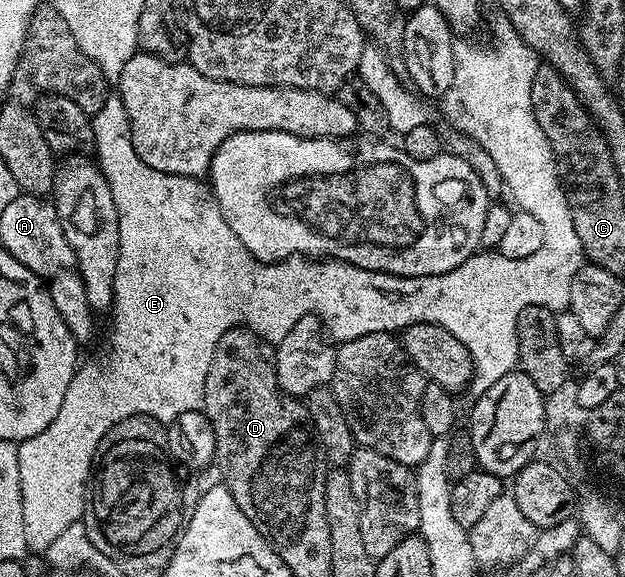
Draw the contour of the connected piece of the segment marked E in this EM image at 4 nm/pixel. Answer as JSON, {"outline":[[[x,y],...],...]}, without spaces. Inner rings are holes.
{"outline":[[[502,16],[496,18],[496,22],[491,26],[492,46],[482,46],[479,42],[461,42],[461,40],[454,43],[455,67],[453,68],[453,80],[452,86],[444,89],[441,94],[441,101],[443,100],[442,117],[453,128],[457,128],[465,133],[466,136],[472,137],[478,144],[481,144],[482,148],[489,152],[489,155],[493,156],[493,161],[497,164],[497,168],[500,169],[503,177],[506,193],[508,195],[511,193],[515,197],[516,203],[514,202],[514,205],[519,210],[529,212],[529,216],[533,216],[533,220],[537,220],[537,224],[541,224],[541,232],[543,233],[541,248],[537,248],[537,252],[533,252],[533,256],[525,256],[521,260],[509,260],[497,252],[476,252],[472,254],[469,260],[465,260],[465,264],[453,268],[447,274],[430,274],[429,276],[415,276],[414,278],[402,278],[396,274],[373,272],[365,268],[357,268],[348,262],[312,260],[302,256],[292,256],[283,259],[281,262],[259,262],[245,248],[245,244],[241,244],[241,240],[237,240],[233,228],[229,228],[229,224],[223,219],[223,214],[219,211],[219,207],[216,206],[214,197],[205,193],[204,183],[200,179],[186,178],[180,174],[170,174],[169,172],[161,172],[157,168],[149,168],[149,164],[145,164],[145,160],[141,160],[141,156],[137,156],[137,152],[131,143],[129,112],[125,112],[125,104],[117,92],[108,93],[105,104],[98,112],[91,115],[91,127],[93,128],[93,140],[95,141],[93,154],[97,159],[99,170],[109,184],[109,192],[113,192],[113,204],[117,204],[117,220],[119,221],[119,255],[117,256],[117,272],[113,280],[113,296],[115,298],[111,301],[111,309],[109,311],[109,317],[111,317],[111,343],[107,346],[107,363],[100,370],[95,366],[86,366],[86,364],[80,365],[76,369],[73,380],[69,380],[69,388],[65,388],[65,400],[61,400],[61,408],[57,411],[57,416],[53,416],[53,424],[49,424],[49,428],[45,428],[45,432],[37,432],[37,436],[18,443],[17,468],[21,468],[21,516],[25,516],[25,544],[28,551],[35,552],[35,550],[38,550],[38,552],[44,552],[49,548],[53,540],[56,540],[57,536],[65,531],[65,528],[69,528],[71,524],[80,521],[84,517],[85,511],[89,506],[89,483],[93,473],[95,449],[99,447],[100,440],[106,436],[107,431],[111,427],[116,426],[122,418],[128,418],[134,414],[147,414],[151,418],[156,418],[158,422],[166,424],[172,422],[177,416],[181,416],[181,412],[193,412],[202,407],[207,365],[213,356],[215,345],[221,340],[221,336],[225,336],[225,332],[229,332],[234,326],[246,326],[248,330],[259,334],[266,342],[277,344],[287,335],[289,328],[293,328],[293,324],[297,324],[297,320],[301,320],[301,316],[315,314],[322,320],[332,343],[350,342],[354,344],[357,336],[365,336],[370,339],[373,332],[399,332],[415,322],[437,324],[441,328],[445,328],[445,332],[453,332],[453,336],[457,336],[457,340],[461,340],[461,344],[465,344],[465,348],[469,350],[469,356],[475,365],[469,390],[475,396],[489,392],[489,388],[493,388],[493,384],[497,384],[497,380],[501,380],[501,376],[505,376],[510,370],[518,367],[517,324],[519,323],[521,312],[527,306],[544,306],[556,312],[568,309],[570,304],[570,286],[573,284],[575,274],[578,273],[581,267],[581,247],[579,245],[579,237],[575,231],[573,206],[567,203],[567,198],[563,195],[565,187],[559,181],[559,173],[555,167],[555,157],[549,148],[549,140],[545,140],[545,132],[541,132],[541,124],[537,124],[537,116],[533,116],[531,89],[533,88],[533,76],[537,76],[537,68],[541,64],[541,59],[533,48],[529,48],[523,43],[521,36],[513,28],[511,22],[508,22]]]}

